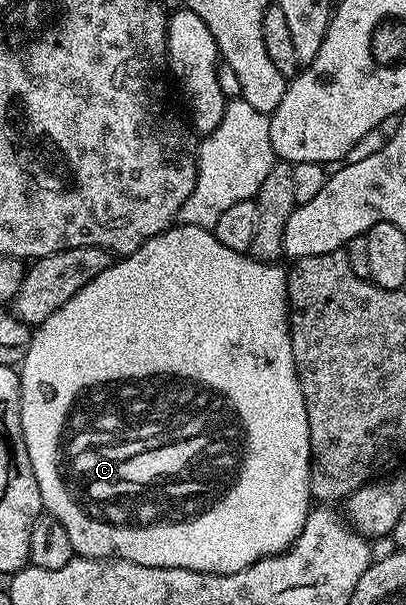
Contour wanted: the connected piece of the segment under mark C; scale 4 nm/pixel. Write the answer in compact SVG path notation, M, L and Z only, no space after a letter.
M175 225L162 231L156 237L149 239L140 249L132 254L111 262L100 277L88 281L84 289L80 289L56 313L52 313L42 323L33 328L30 344L20 364L20 378L22 380L22 432L28 449L28 457L32 461L32 473L36 473L36 485L40 485L42 506L68 533L72 541L75 556L83 559L127 559L136 565L152 565L153 567L179 567L203 571L213 575L227 575L240 573L240 569L248 569L261 559L269 555L280 555L294 542L304 529L308 513L312 509L310 493L310 430L308 429L308 409L304 405L304 393L300 389L300 381L296 373L296 365L292 357L292 341L290 340L290 321L288 318L288 304L286 302L286 273L287 268L277 262L261 263L249 254L228 249L228 245L220 245L216 241L213 230L204 227L183 227Z

